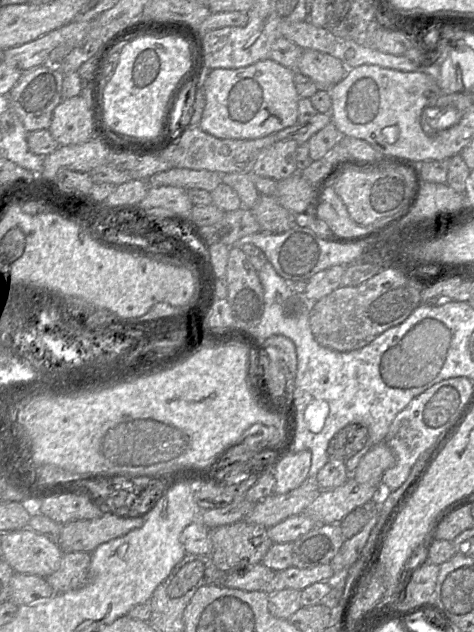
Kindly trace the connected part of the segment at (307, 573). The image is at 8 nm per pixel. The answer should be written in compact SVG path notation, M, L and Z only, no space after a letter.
M328 564L313 568L297 568L290 566L285 570L276 571L276 591L292 588L303 590L309 585L320 581L333 581L335 571Z

